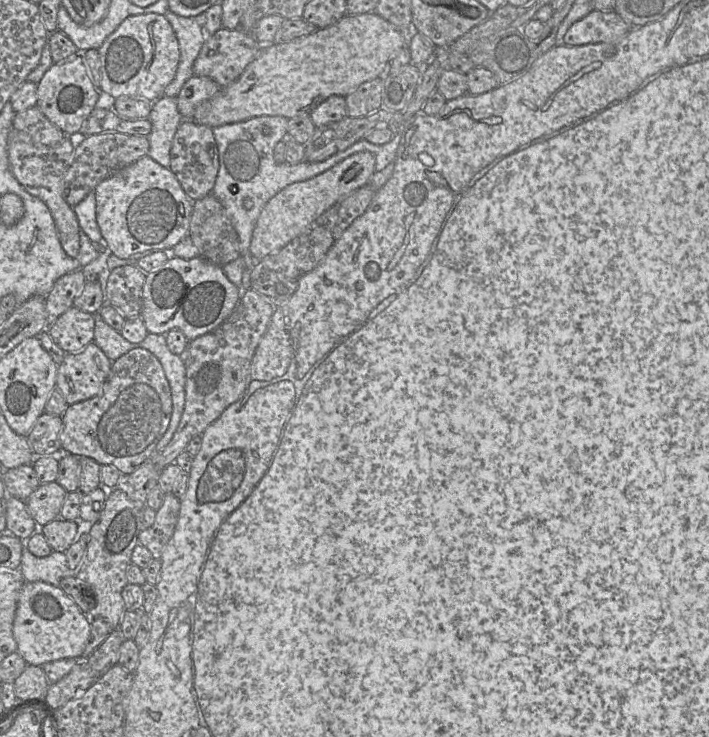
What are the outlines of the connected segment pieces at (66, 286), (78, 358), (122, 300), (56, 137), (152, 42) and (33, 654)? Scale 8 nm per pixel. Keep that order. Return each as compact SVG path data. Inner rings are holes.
M82 269L61 276L45 297L47 310L47 326L52 325L57 318L74 306L74 300L81 292L86 282Z
M93 341L78 352L66 353L58 365L56 389L69 405L90 399L101 390L112 362Z
M135 264L118 266L108 271L104 276L105 303L117 309L126 319L141 316L146 274Z
M38 106L15 114L13 128L28 134L34 142L45 146L56 146L66 136L62 130L47 119Z
M147 13L127 17L98 49L101 61L99 90L113 96L154 102L164 95L180 61L179 43L164 15Z
M42 581L24 584L13 622L13 636L17 643L16 652L27 665L42 666L64 658L80 658L90 631L91 619L59 586Z

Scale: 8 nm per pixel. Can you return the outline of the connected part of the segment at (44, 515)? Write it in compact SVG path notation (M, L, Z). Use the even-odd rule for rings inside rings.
M56 481L40 484L25 500L27 508L41 526L60 518L60 511L67 491Z

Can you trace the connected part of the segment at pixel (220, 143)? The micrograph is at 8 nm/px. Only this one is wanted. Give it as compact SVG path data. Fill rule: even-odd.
M258 116L242 122L213 128L213 135L218 149L219 170L212 194L225 208L226 214L238 234L240 254L245 262L245 269L251 269L250 267L255 262L249 249L257 219L266 203L278 192L295 182L309 180L332 168L347 157L364 151L373 154L375 157L375 171L379 172L389 163L394 163L401 144L401 133L396 133L389 142L383 145L375 145L365 139L359 140L346 150L322 162L303 161L297 165L289 165L286 162L278 164L274 160L273 152L275 146L287 137L287 128L288 119L283 116ZM263 126L270 127L269 134L263 134ZM246 198L253 201L253 207L250 210L243 207L243 200Z

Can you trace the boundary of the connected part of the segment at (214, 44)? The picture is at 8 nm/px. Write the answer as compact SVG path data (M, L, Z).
M221 28L213 34L206 35L206 40L193 64L193 74L205 76L215 81L221 88L228 86L245 70L257 56L261 48L251 33L240 28L228 30Z

